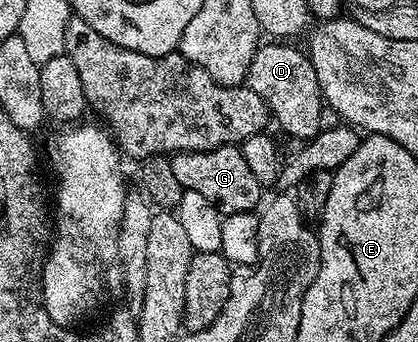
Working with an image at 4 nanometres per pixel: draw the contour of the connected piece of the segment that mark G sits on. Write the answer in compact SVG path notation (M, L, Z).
M238 146L214 147L211 151L181 151L170 156L169 160L174 176L180 181L183 190L201 193L205 201L219 210L220 216L255 211L260 206L259 198L265 195L265 189L257 177L253 177Z

